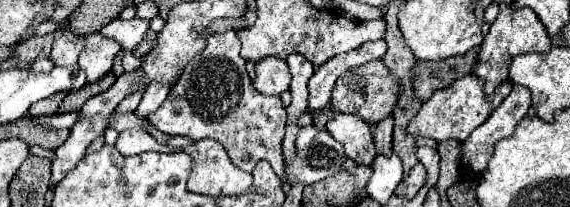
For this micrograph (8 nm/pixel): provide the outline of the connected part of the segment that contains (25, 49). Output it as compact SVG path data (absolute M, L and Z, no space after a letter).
M52 33L46 37L32 37L18 45L18 59L22 63L30 63L38 57L38 53L50 53L52 47Z

